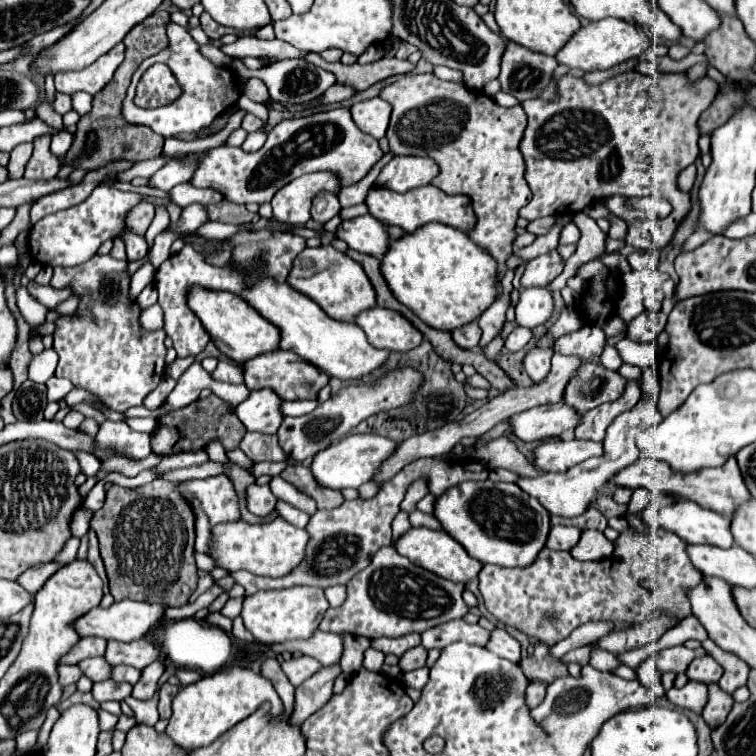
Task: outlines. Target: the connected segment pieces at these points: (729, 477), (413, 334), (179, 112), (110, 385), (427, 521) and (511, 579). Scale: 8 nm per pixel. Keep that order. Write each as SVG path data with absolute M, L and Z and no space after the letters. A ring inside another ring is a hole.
M639 458L635 460L631 466L623 468L621 472L617 472L613 478L611 478L611 484L613 486L625 486L625 488L647 488L649 492L653 494L677 494L679 498L687 498L687 500L693 500L697 502L701 508L707 508L707 510L713 510L725 518L733 518L733 512L737 512L737 508L745 502L751 500L749 496L749 490L743 482L743 476L739 472L739 466L737 466L737 460L735 458L729 458L723 466L717 466L717 468L701 468L697 472L689 472L689 474L683 474L683 472L677 472L673 468L669 468L669 464L661 462L661 460L647 460L647 458Z
M381 306L357 314L355 324L365 332L369 344L385 350L407 352L423 340L421 332L405 316Z
M169 24L167 26L169 32L169 44L167 48L163 48L161 52L157 52L155 56L151 56L147 62L141 64L141 68L135 72L133 82L127 90L127 96L123 100L123 116L125 120L129 120L129 124L141 124L141 126L149 126L153 132L157 132L163 138L175 138L179 134L189 134L189 132L199 132L201 128L209 126L221 112L225 112L227 108L231 108L233 104L237 104L239 94L235 92L235 78L233 72L227 68L227 72L221 66L211 64L207 58L203 58L199 54L199 44L193 40L193 36L189 34L187 28L181 28L177 24ZM155 62L163 62L171 68L171 72L175 74L177 82L183 88L183 96L180 96L175 104L171 106L163 106L163 108L153 108L153 110L143 110L137 108L133 104L133 96L135 96L135 88L139 78L143 76L143 72L153 66Z
M95 254L93 258L89 258L85 264L73 266L73 268L65 268L65 266L57 266L53 268L53 278L51 278L51 286L55 288L63 288L63 286L73 286L73 292L81 296L79 308L73 316L63 316L57 320L57 330L55 330L55 342L53 348L59 354L59 364L55 370L57 378L67 378L73 382L73 386L77 388L85 388L93 394L97 394L111 410L117 412L125 412L131 406L137 406L143 402L143 398L155 390L155 386L159 384L159 380L165 376L165 332L157 330L157 332L145 332L137 318L141 308L137 304L129 304L129 296L127 296L127 288L129 286L121 286L127 282L127 274L113 274L113 258L107 256L99 256Z
M419 510L411 512L411 514L409 514L409 520L411 520L411 526L427 526L427 528L433 528L433 530L441 530L439 520L435 520L435 516L423 514L423 512L419 512Z
M659 528L659 548L642 549L631 560L605 558L581 562L569 552L553 552L543 548L535 564L527 568L503 568L485 564L479 574L479 592L485 608L505 626L513 626L525 636L553 646L567 638L577 626L587 622L613 622L615 632L623 632L649 622L655 616L669 614L681 622L691 616L687 598L689 588L701 584L703 574L693 568L685 552L685 542ZM643 582L655 582L657 590L649 590Z

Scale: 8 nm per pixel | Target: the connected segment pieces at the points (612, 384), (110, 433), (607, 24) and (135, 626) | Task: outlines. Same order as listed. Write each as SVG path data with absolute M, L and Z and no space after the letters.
M583 364L565 386L563 402L577 412L587 412L603 402L613 402L621 396L625 378L619 372L597 364Z
M103 422L97 440L97 452L95 456L103 462L113 456L131 456L131 458L143 458L151 454L149 434L141 434L131 430L123 422Z
M603 18L599 22L589 22L587 26L581 26L569 38L569 44L565 44L565 48L561 48L561 52L557 52L557 60L559 60L559 64L569 66L571 70L583 70L583 72L607 70L629 58L641 56L645 50L651 48L651 42L653 42L653 38L649 36L647 30L641 30L619 18Z
M121 600L113 602L109 608L93 608L85 616L79 616L73 622L73 628L77 628L77 634L81 638L85 636L99 636L105 640L119 640L119 642L131 642L143 638L149 630L153 630L157 624L163 622L163 608L165 604L147 604L147 602L135 602L135 600Z

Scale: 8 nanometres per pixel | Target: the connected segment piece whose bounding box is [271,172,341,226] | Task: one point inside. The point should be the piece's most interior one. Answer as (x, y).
(291, 205)

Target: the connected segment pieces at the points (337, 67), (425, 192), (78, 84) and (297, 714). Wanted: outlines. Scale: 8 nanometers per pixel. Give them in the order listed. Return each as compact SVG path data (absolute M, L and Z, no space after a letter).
M307 52L303 56L309 64L315 64L315 66L321 66L329 72L335 74L337 78L337 84L345 84L345 86L351 86L355 90L365 90L369 88L371 84L387 78L387 76L393 76L393 74L407 74L415 68L415 64L407 62L407 60L397 60L397 58L381 58L377 62L371 62L371 64L351 64L351 66L345 66L341 62L335 62L335 64L329 64L325 62L319 54L315 52Z
M431 184L421 186L417 190L403 192L403 194L397 194L397 192L391 192L391 190L371 188L369 194L367 194L365 204L367 204L371 216L375 216L381 224L385 224L385 226L391 226L391 224L399 226L405 232L413 232L419 226L429 224L429 222L441 222L441 224L453 226L457 230L469 232L469 228L473 228L473 220L477 220L475 212L473 212L473 206L469 204L469 196L445 194L437 186L431 186Z
M117 44L109 52L105 52L105 56L97 58L91 66L87 66L85 70L63 72L61 78L55 78L55 88L65 94L73 94L77 90L85 90L91 96L97 94L113 78L113 72L123 62L125 58L123 52L125 52L125 46Z
M339 662L331 666L323 666L319 672L315 672L295 690L295 710L293 710L295 724L305 722L307 716L317 712L331 698L333 682L339 674L341 674Z

